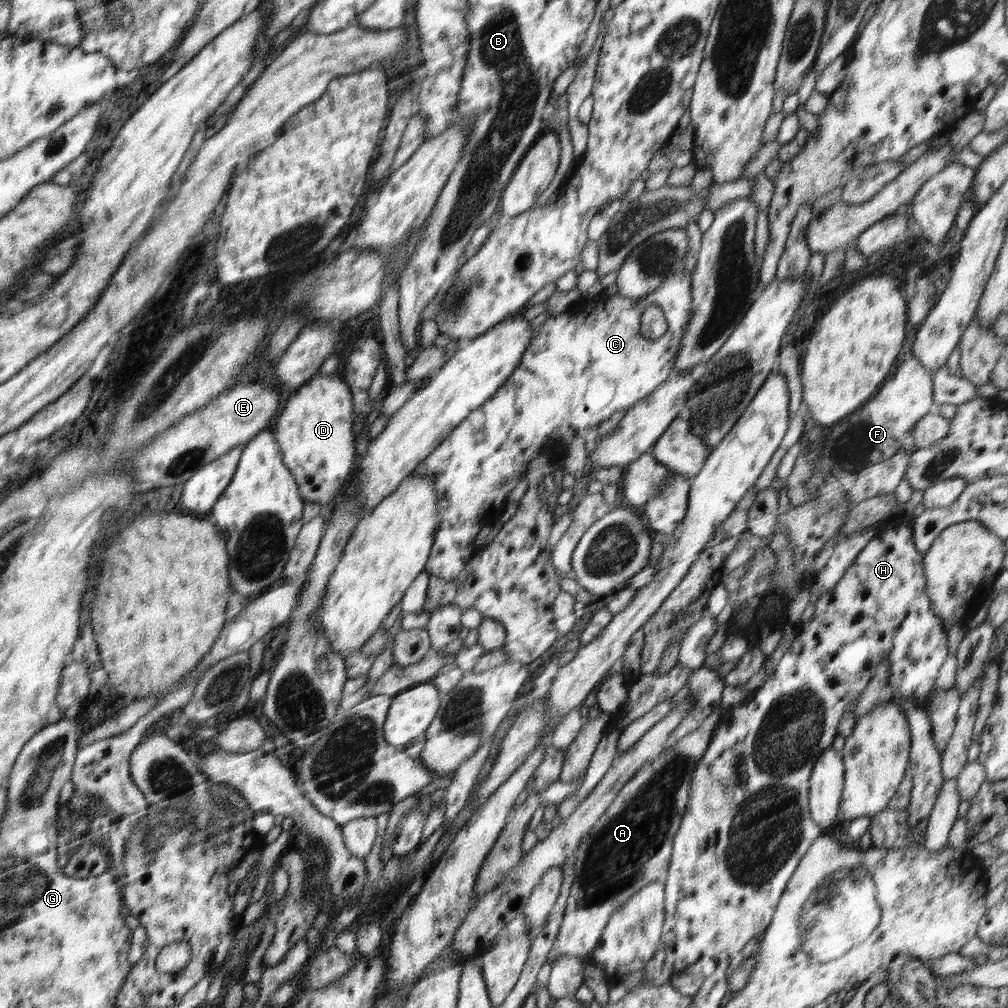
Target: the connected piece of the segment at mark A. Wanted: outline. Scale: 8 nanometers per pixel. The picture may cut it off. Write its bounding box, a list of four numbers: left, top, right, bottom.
[547,707,724,966]

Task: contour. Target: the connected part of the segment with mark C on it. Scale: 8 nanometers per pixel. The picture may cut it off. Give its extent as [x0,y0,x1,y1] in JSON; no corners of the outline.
[411,269,691,582]

